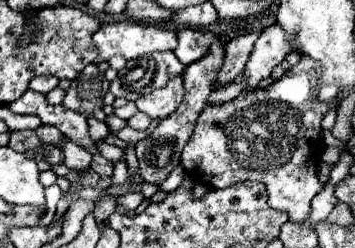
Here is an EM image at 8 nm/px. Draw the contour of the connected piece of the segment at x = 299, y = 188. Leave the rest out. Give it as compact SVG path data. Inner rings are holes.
M302 56L298 64L269 88L256 89L226 104L208 106L198 116L194 134L182 152L182 166L188 176L214 188L228 188L246 180L264 182L270 208L286 212L292 222L304 222L310 214L312 198L324 188L316 176L318 164L314 164L314 152L322 150L320 122L326 112L338 108L338 104L322 104L318 100L321 73L319 62ZM272 102L284 102L282 116L278 114L280 110L276 114L268 110Z

